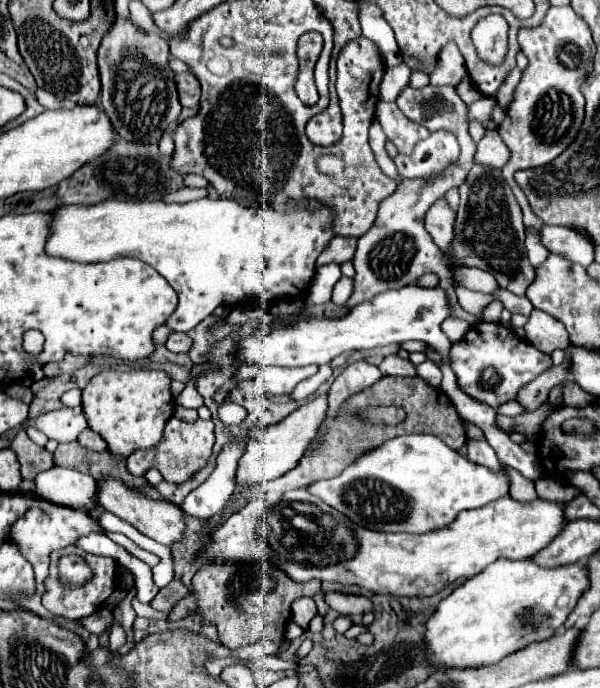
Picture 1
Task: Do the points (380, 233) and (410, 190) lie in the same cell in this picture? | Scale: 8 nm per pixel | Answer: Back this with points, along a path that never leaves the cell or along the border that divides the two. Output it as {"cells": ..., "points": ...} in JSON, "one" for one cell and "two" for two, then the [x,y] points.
{"cells":"one","points":[[387,231]]}

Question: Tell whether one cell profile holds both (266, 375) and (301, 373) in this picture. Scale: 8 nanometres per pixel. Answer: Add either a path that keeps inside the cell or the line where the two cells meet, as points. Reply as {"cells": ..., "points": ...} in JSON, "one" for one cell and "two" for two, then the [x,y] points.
{"cells":"one","points":[[283,378]]}

